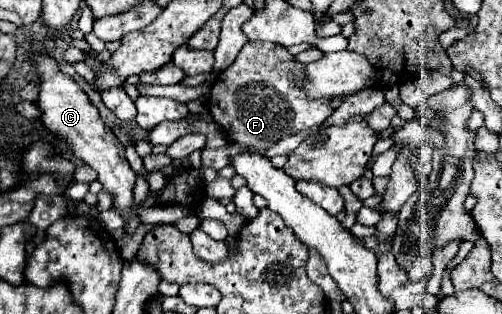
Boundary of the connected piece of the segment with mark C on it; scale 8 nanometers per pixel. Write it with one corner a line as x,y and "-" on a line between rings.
35,56
33,64
39,70
41,76
41,90
39,90
39,100
37,106
41,108
43,116
43,124
65,144
69,144
75,150
75,156
81,158
87,166
91,166
97,176
99,182
103,184
105,192
115,194
115,208
123,214
123,218
127,220
127,228
125,232
131,234
135,232
141,222
135,216
133,208
133,186
135,186
135,172
131,170
127,158
125,158
125,146
119,142
119,138
99,120
99,112
95,106
91,106
87,94
79,88
79,84
75,84
69,76
59,72
59,64
49,58
49,56

